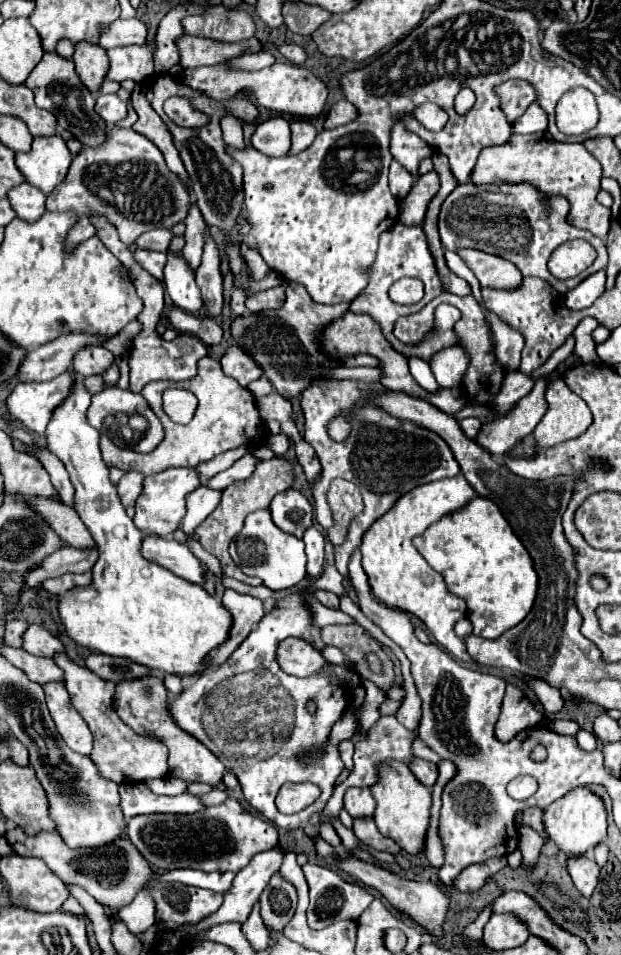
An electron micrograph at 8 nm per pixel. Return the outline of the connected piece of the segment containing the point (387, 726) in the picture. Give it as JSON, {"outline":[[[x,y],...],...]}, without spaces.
{"outline":[[[380,716],[378,722],[370,728],[366,736],[358,738],[355,743],[354,749],[354,768],[352,768],[352,774],[336,786],[332,798],[328,800],[324,812],[320,814],[320,820],[322,822],[330,822],[332,816],[338,816],[338,812],[342,810],[342,796],[346,792],[346,788],[350,786],[372,786],[376,782],[376,764],[378,762],[384,762],[384,760],[402,760],[402,762],[408,762],[412,758],[412,750],[410,750],[410,740],[414,738],[416,734],[406,730],[394,716]]]}

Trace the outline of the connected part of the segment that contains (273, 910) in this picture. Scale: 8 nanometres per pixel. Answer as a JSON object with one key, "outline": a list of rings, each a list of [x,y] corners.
{"outline":[[[276,872],[260,894],[260,916],[266,928],[282,930],[296,910],[296,888]]]}

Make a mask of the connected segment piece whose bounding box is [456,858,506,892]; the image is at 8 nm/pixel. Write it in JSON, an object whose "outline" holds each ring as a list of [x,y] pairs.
{"outline":[[[506,858],[504,860],[486,860],[484,864],[472,864],[472,868],[464,868],[464,872],[460,872],[460,876],[456,876],[456,888],[470,888],[470,892],[480,890],[486,880],[490,876],[494,876],[498,870],[502,870],[506,866]]]}

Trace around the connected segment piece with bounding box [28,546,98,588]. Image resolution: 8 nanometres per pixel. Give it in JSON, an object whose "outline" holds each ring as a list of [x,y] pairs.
{"outline":[[[64,546],[64,548],[56,550],[54,554],[50,554],[40,564],[40,568],[36,568],[28,574],[28,586],[38,588],[42,584],[42,580],[56,578],[66,572],[90,572],[92,566],[96,564],[96,560],[98,560],[98,546],[84,548],[84,550]]]}

